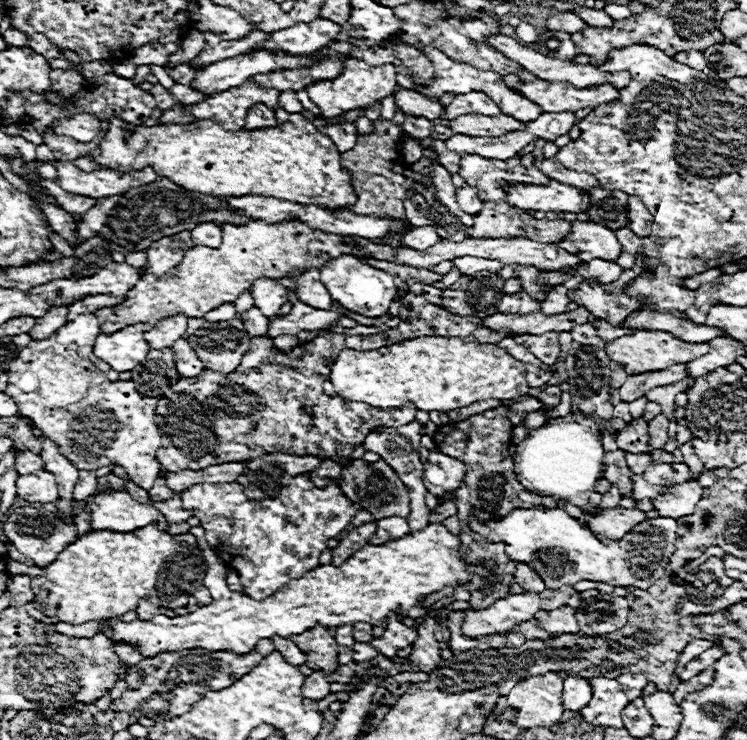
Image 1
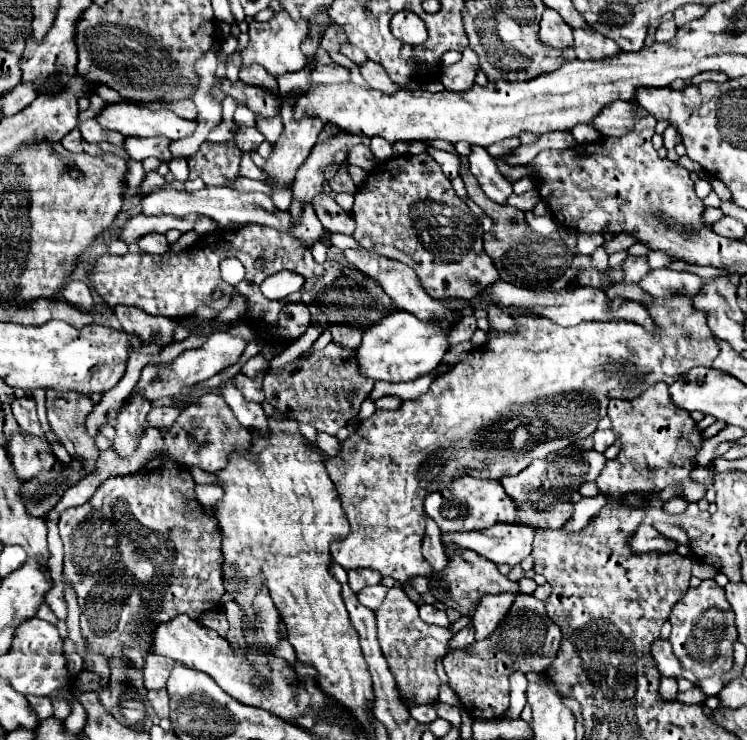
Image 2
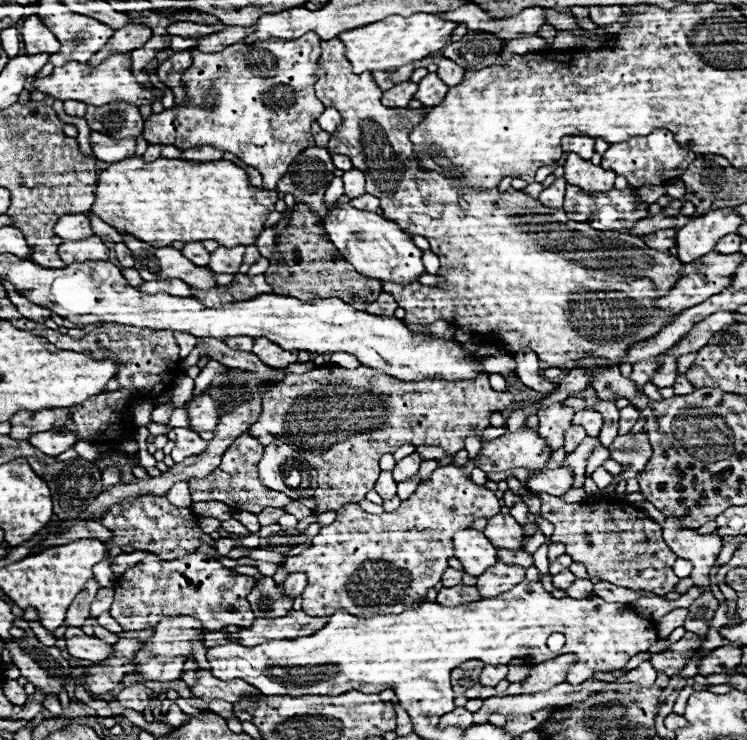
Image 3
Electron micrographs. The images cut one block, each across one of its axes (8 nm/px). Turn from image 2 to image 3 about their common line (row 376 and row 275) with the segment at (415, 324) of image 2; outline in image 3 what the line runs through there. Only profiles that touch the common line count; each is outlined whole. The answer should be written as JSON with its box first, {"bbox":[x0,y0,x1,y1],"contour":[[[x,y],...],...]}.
{"bbox":[324,204,426,284],"contour":[[[348,204],[334,206],[324,218],[324,228],[344,260],[350,262],[364,276],[376,278],[380,282],[410,284],[426,272],[422,266],[422,250],[416,248],[412,238],[404,234],[394,222],[384,220],[376,212],[356,210]]]}

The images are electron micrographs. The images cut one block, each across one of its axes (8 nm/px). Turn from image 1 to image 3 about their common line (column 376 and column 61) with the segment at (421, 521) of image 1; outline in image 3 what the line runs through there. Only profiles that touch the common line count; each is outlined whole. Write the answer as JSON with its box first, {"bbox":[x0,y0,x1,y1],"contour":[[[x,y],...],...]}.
{"bbox":[28,432,80,456],"contour":[[[40,432],[28,438],[28,442],[32,442],[32,446],[36,446],[38,450],[42,450],[48,456],[60,456],[62,452],[66,452],[68,448],[72,448],[80,438],[76,438],[76,434],[72,432]]]}

